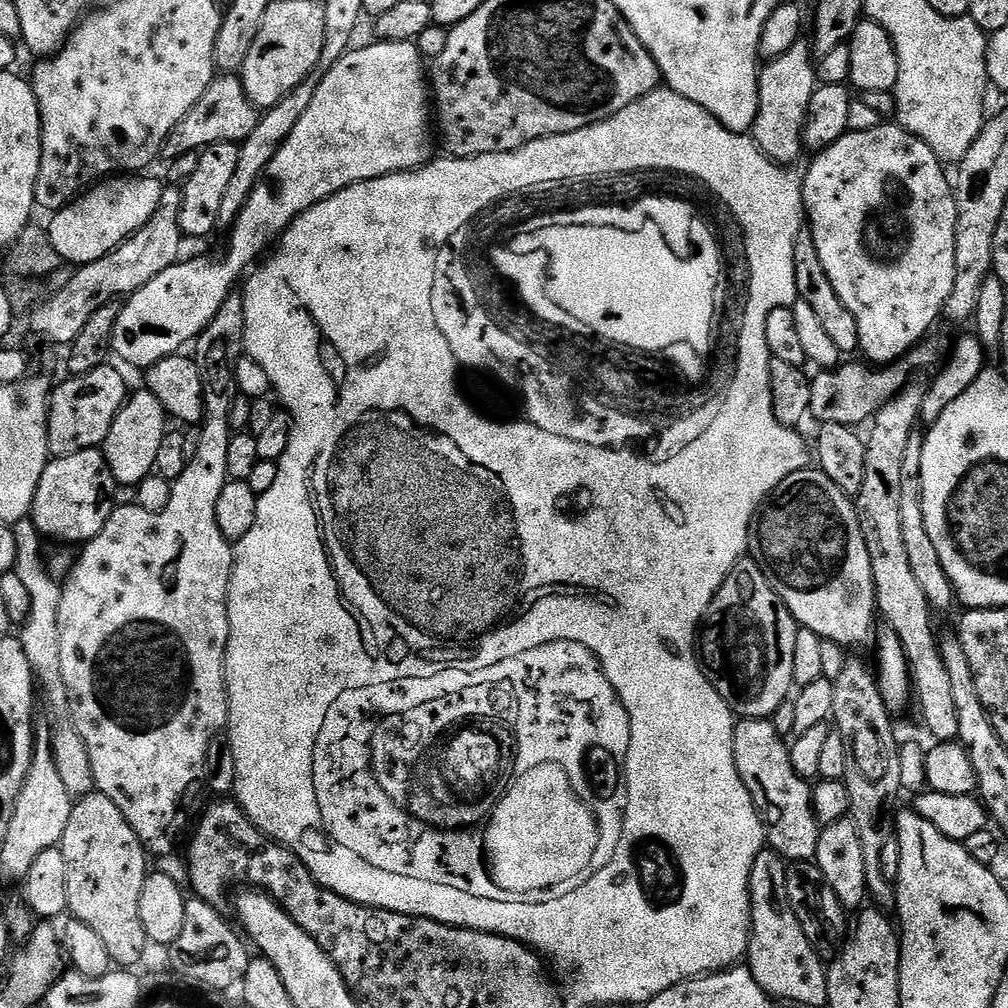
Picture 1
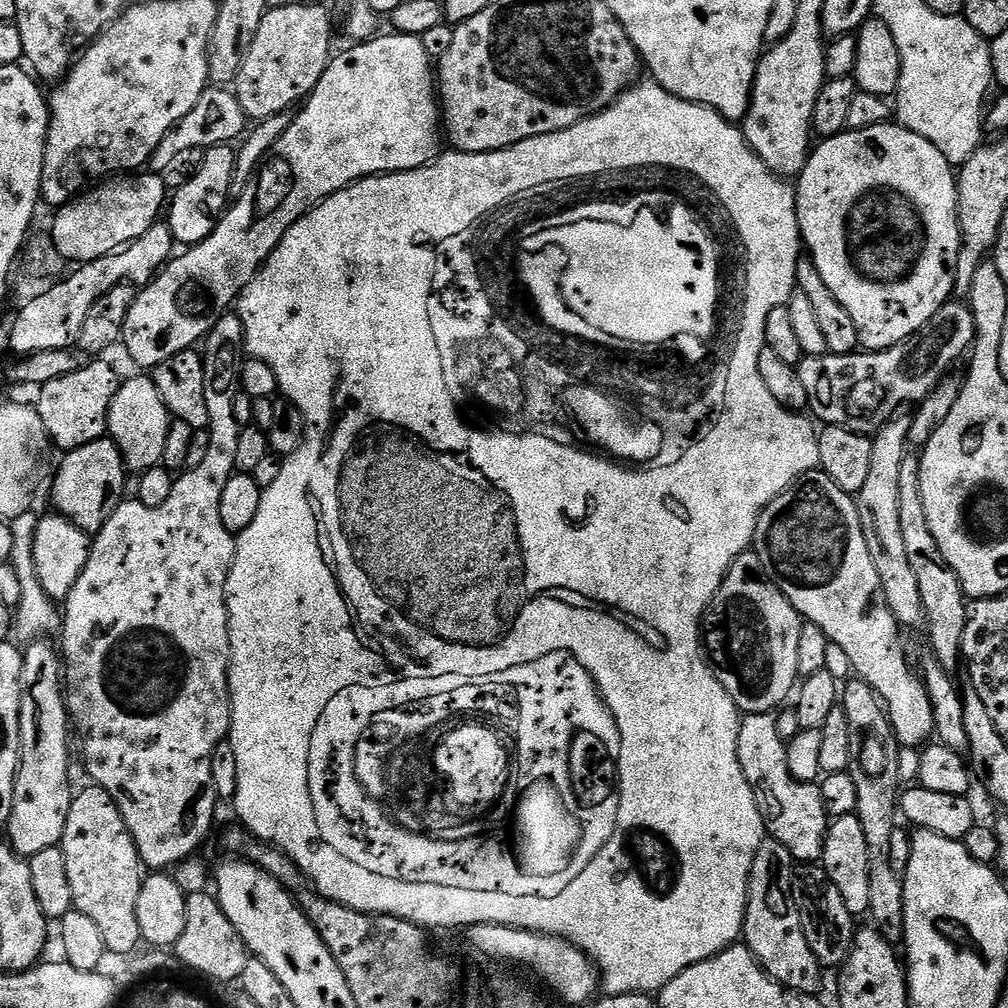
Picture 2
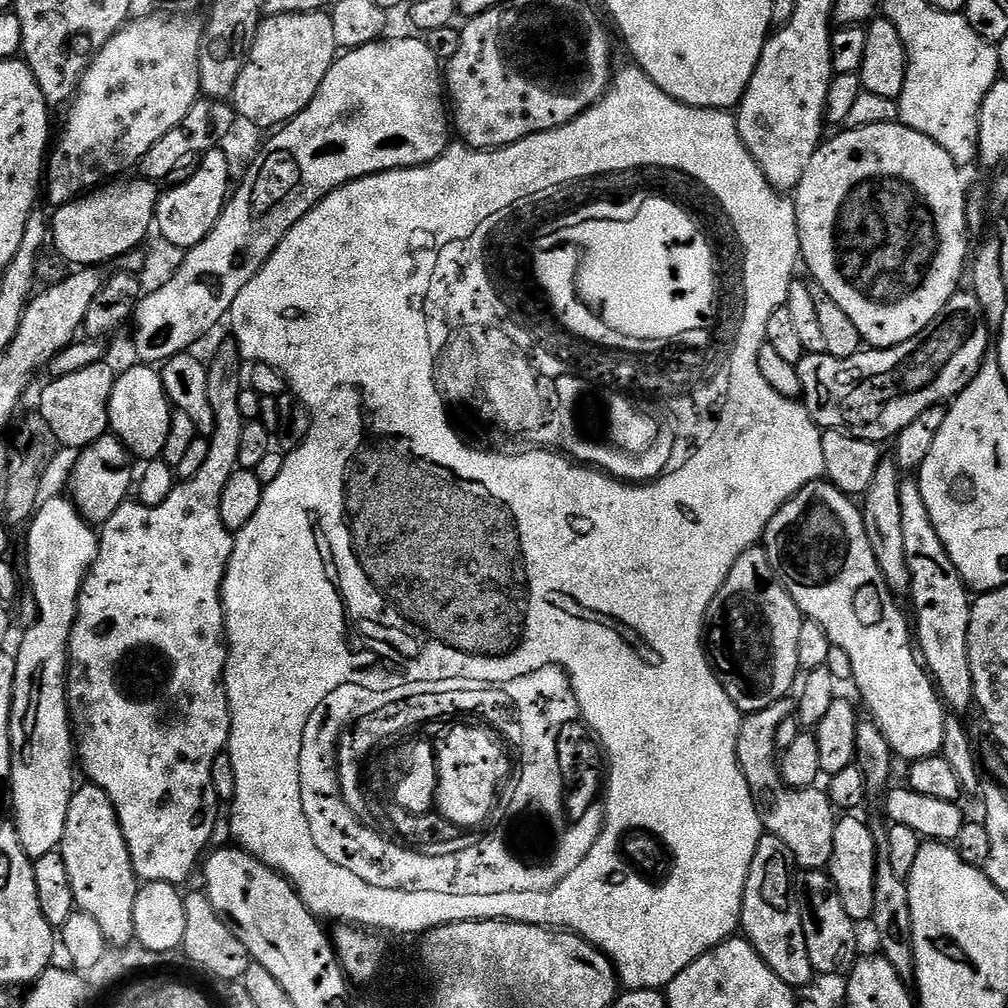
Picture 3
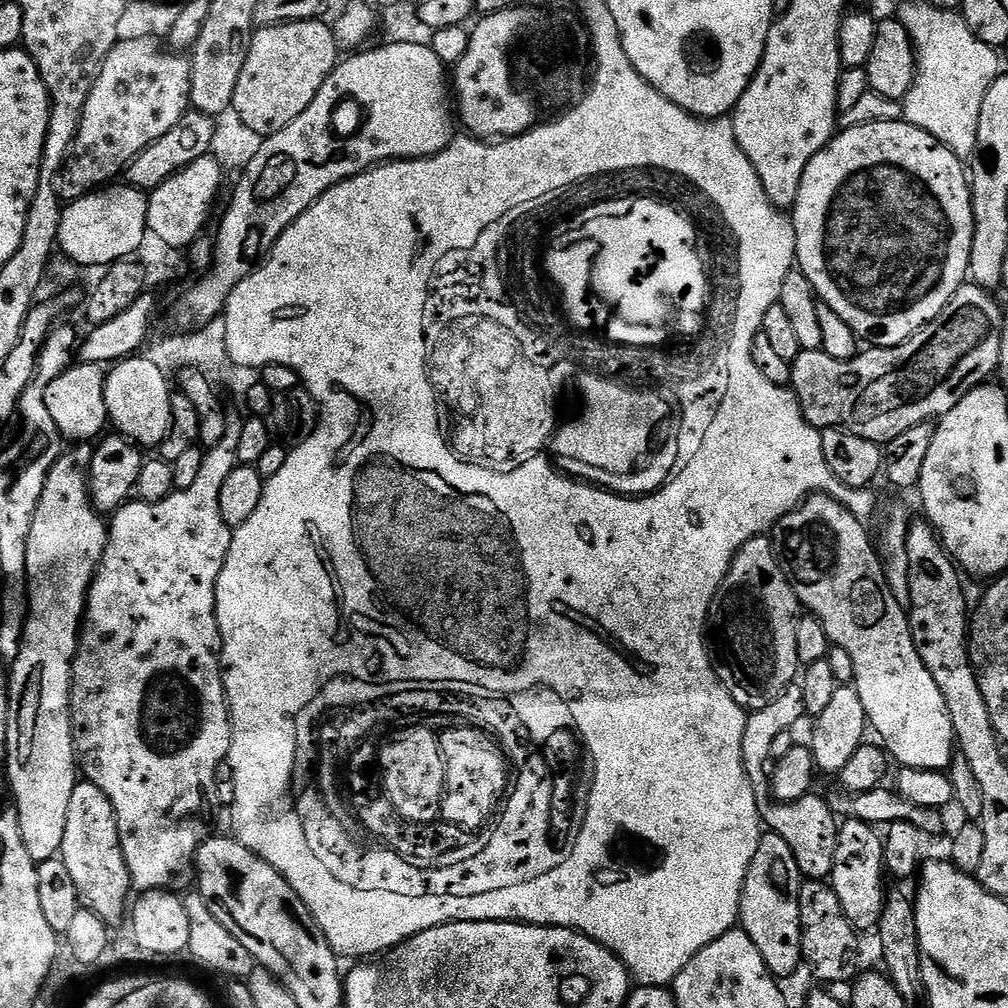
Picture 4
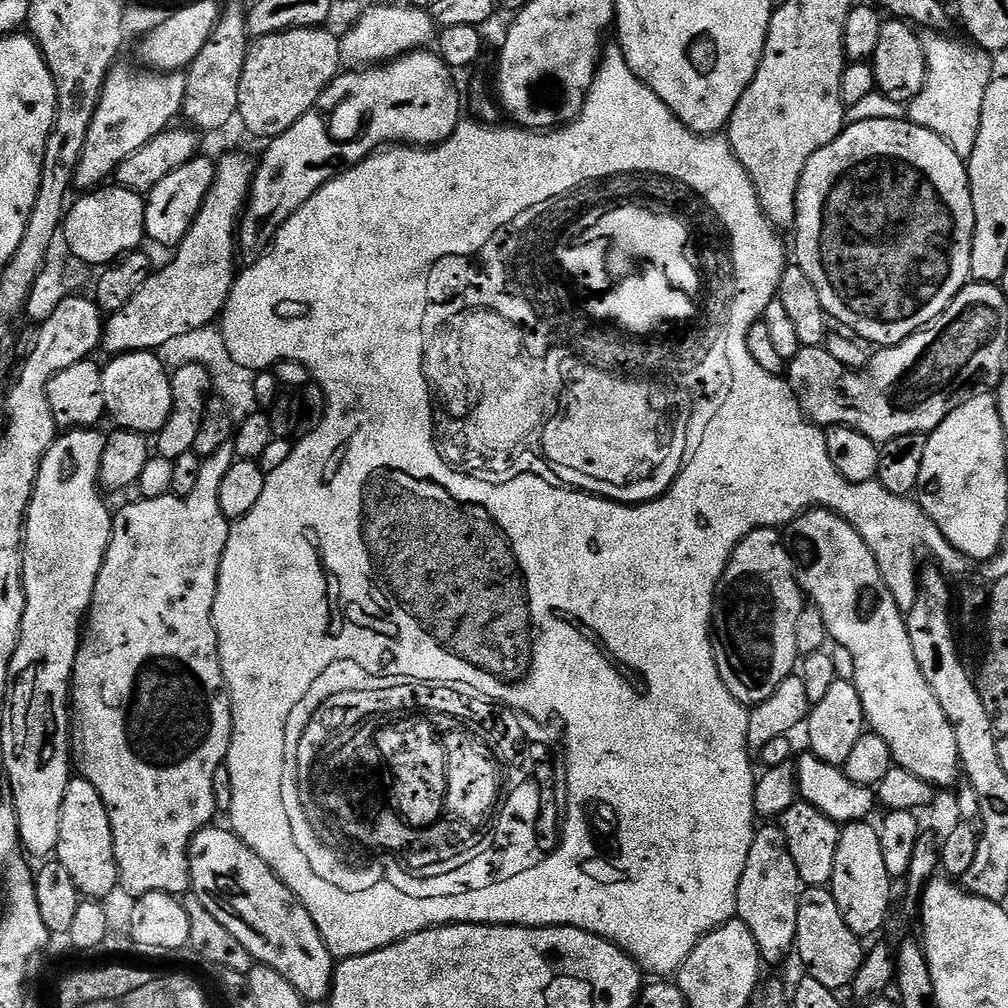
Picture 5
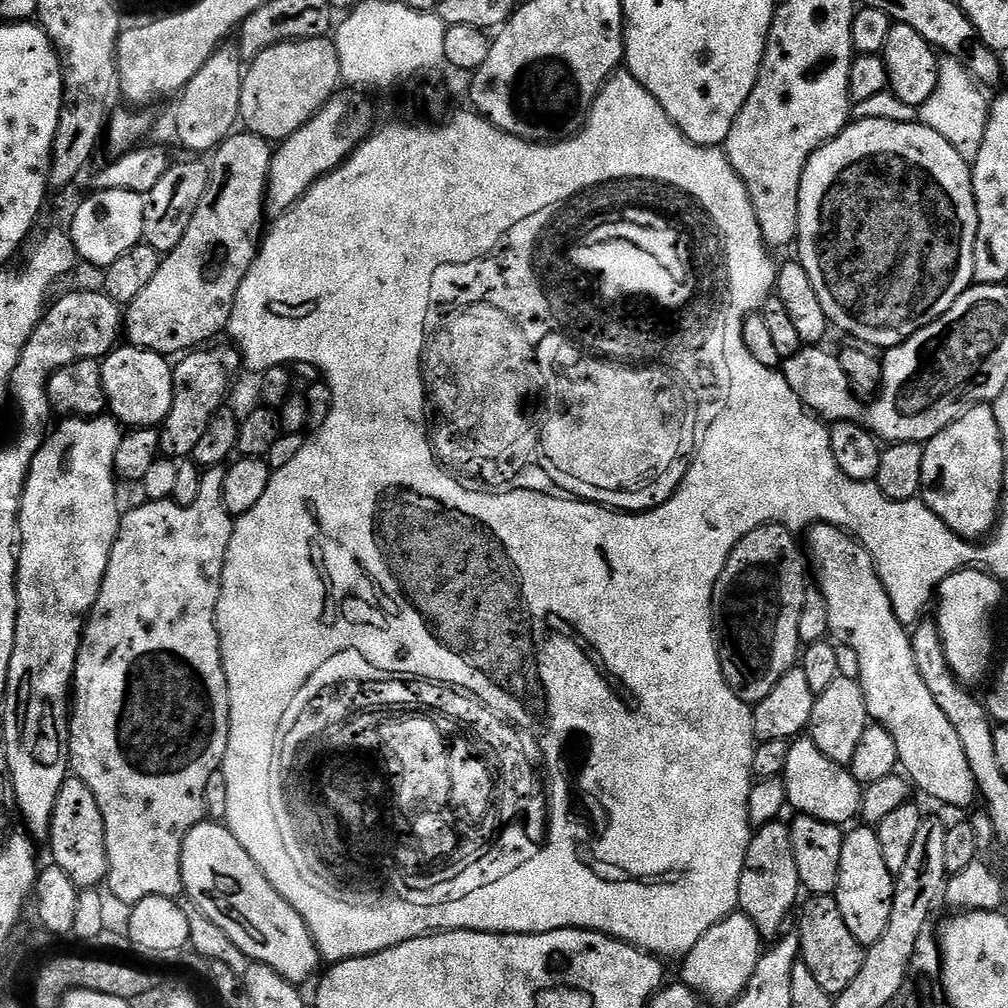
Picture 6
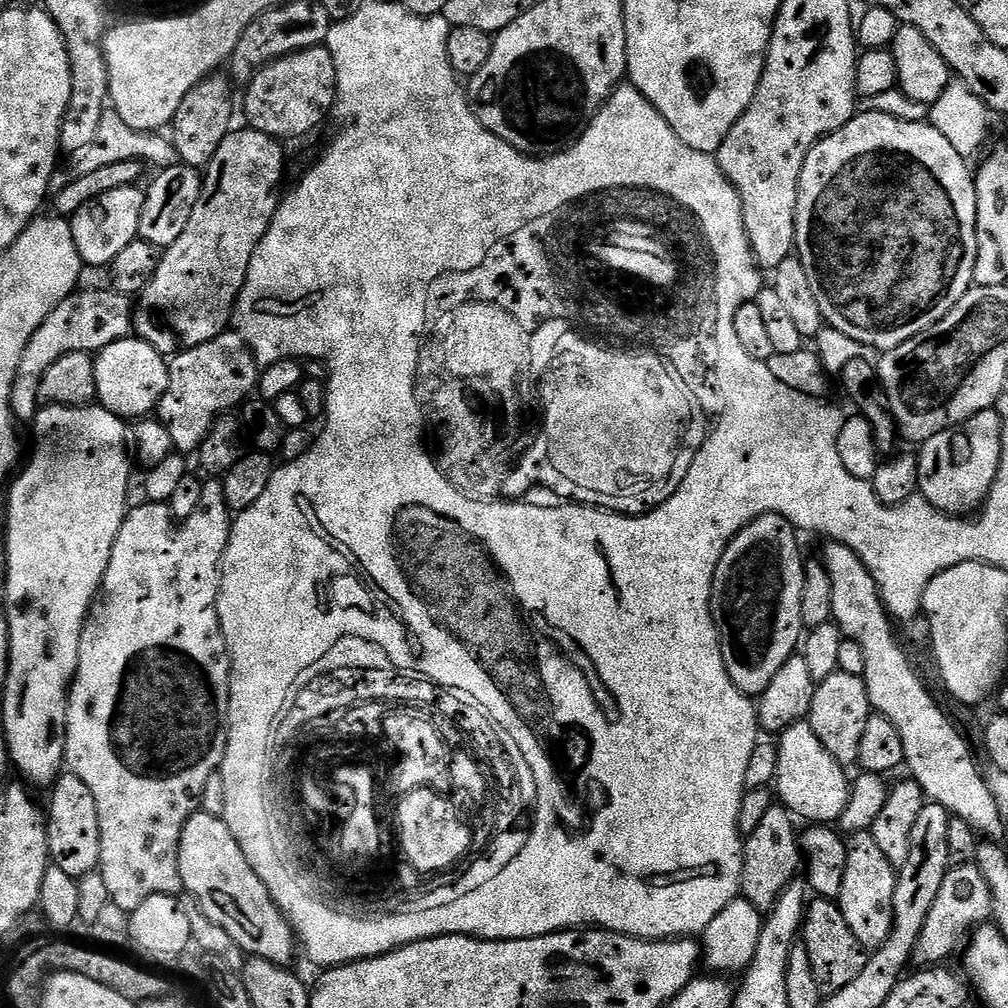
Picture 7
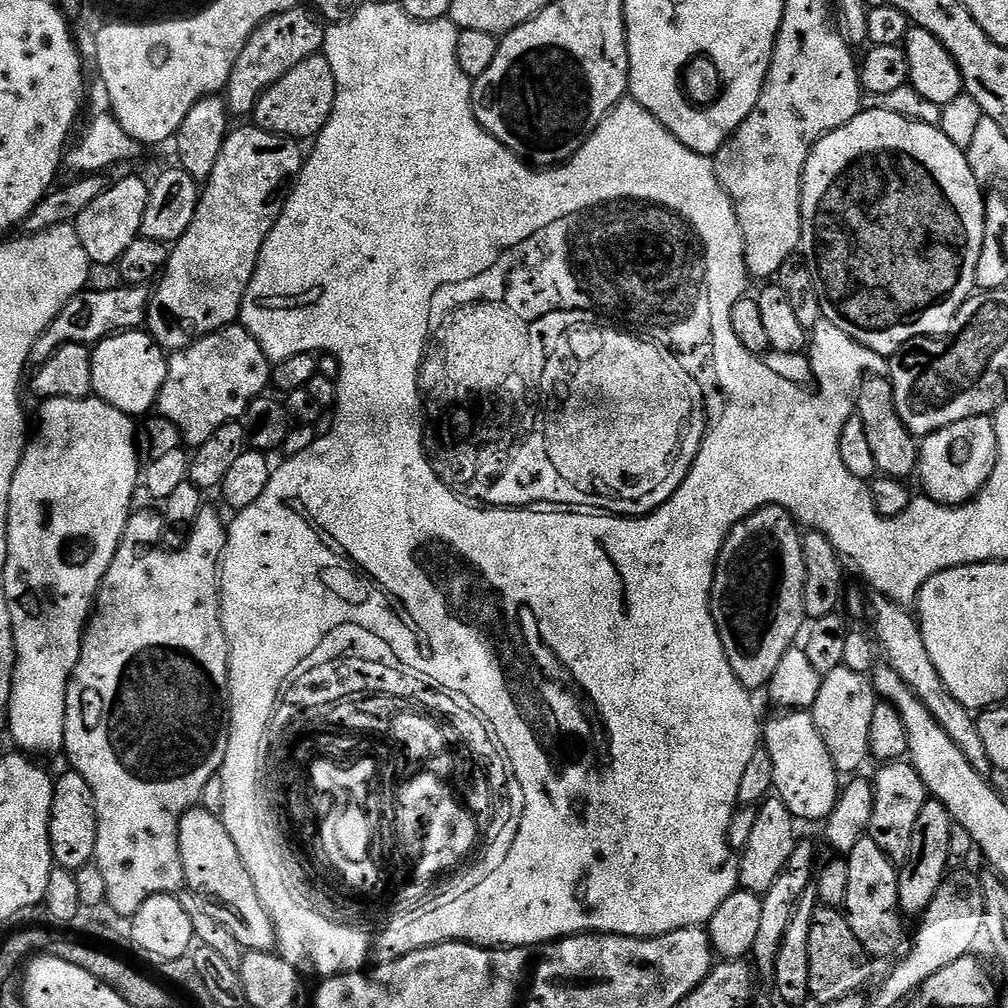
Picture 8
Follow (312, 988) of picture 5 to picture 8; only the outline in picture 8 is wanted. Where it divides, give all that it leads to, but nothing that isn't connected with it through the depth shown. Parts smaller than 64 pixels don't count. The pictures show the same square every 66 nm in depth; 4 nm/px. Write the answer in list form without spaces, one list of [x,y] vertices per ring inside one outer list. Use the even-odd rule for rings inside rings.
[[[197,806],[181,818],[180,853],[187,891],[200,896],[206,910],[210,910],[213,918],[218,918],[218,922],[222,922],[222,926],[226,926],[226,930],[230,930],[247,951],[273,951],[276,948],[276,931],[270,914],[266,906],[262,906],[262,898],[258,898],[258,890],[254,890],[250,870],[246,870],[242,854],[238,854],[238,846],[234,846],[230,834],[226,834],[226,826],[217,813]]]

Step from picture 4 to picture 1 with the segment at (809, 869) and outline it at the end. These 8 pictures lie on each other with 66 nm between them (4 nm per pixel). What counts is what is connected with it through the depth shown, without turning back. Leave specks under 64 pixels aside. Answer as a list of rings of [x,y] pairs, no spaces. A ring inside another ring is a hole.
[[[741,719],[734,730],[734,762],[746,790],[750,790],[750,798],[754,802],[760,821],[764,824],[766,844],[771,851],[777,852],[789,862],[815,861],[820,837],[820,825],[812,809],[813,785],[804,780],[790,762],[790,748],[772,725],[771,719]]]

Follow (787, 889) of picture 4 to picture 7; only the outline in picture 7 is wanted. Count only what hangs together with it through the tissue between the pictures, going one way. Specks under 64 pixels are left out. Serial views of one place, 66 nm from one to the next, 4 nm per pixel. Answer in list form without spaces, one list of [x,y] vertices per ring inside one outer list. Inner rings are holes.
[[[774,806],[766,810],[762,822],[758,822],[758,830],[747,833],[744,840],[744,865],[742,866],[742,878],[740,890],[743,899],[758,909],[767,910],[778,902],[782,890],[791,880],[797,879],[802,868],[802,853],[798,839],[797,821],[791,812],[783,806]]]

